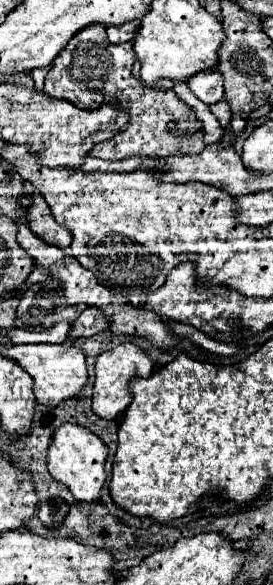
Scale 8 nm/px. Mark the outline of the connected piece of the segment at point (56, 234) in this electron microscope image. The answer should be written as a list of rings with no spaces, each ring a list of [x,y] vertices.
[[[41,194],[31,196],[31,206],[27,208],[27,212],[29,212],[31,230],[35,230],[35,234],[39,234],[41,238],[45,238],[47,242],[53,242],[57,246],[69,246],[69,242],[71,242],[69,230],[59,226],[55,222],[55,218],[51,218],[51,210]]]

